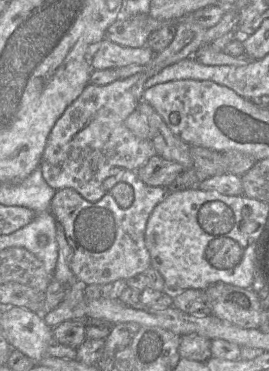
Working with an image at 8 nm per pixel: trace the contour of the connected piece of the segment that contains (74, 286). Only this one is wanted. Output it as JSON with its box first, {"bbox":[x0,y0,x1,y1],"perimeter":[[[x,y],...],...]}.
{"bbox":[43,222,87,328],"perimeter":[[[57,222],[58,260],[53,274],[65,288],[66,295],[63,301],[52,311],[43,315],[48,326],[55,328],[68,320],[86,320],[87,298],[85,286],[71,270],[71,247],[69,246],[62,226]]]}

